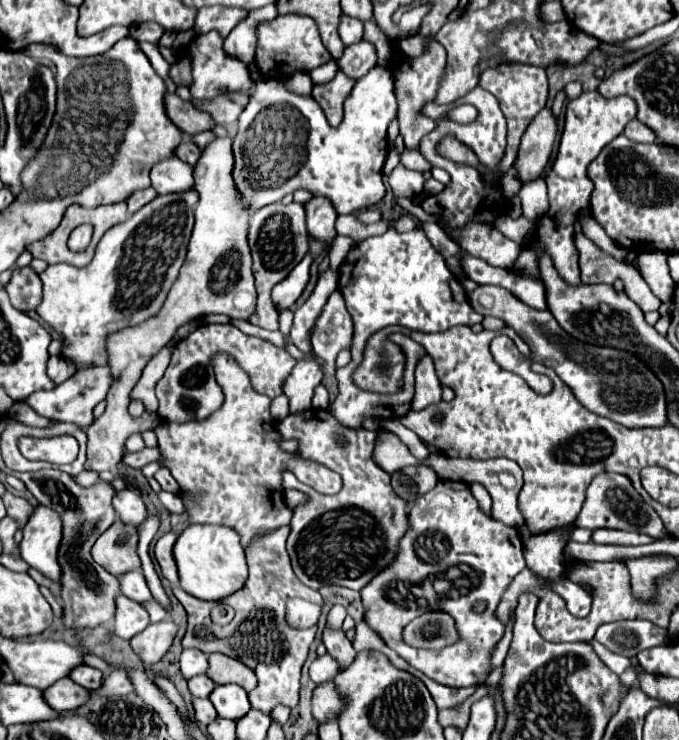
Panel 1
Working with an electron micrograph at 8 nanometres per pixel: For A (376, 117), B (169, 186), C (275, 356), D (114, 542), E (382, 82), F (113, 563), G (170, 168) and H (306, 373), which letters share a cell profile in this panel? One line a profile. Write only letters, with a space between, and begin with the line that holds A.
A E
B G
C
D F
H

